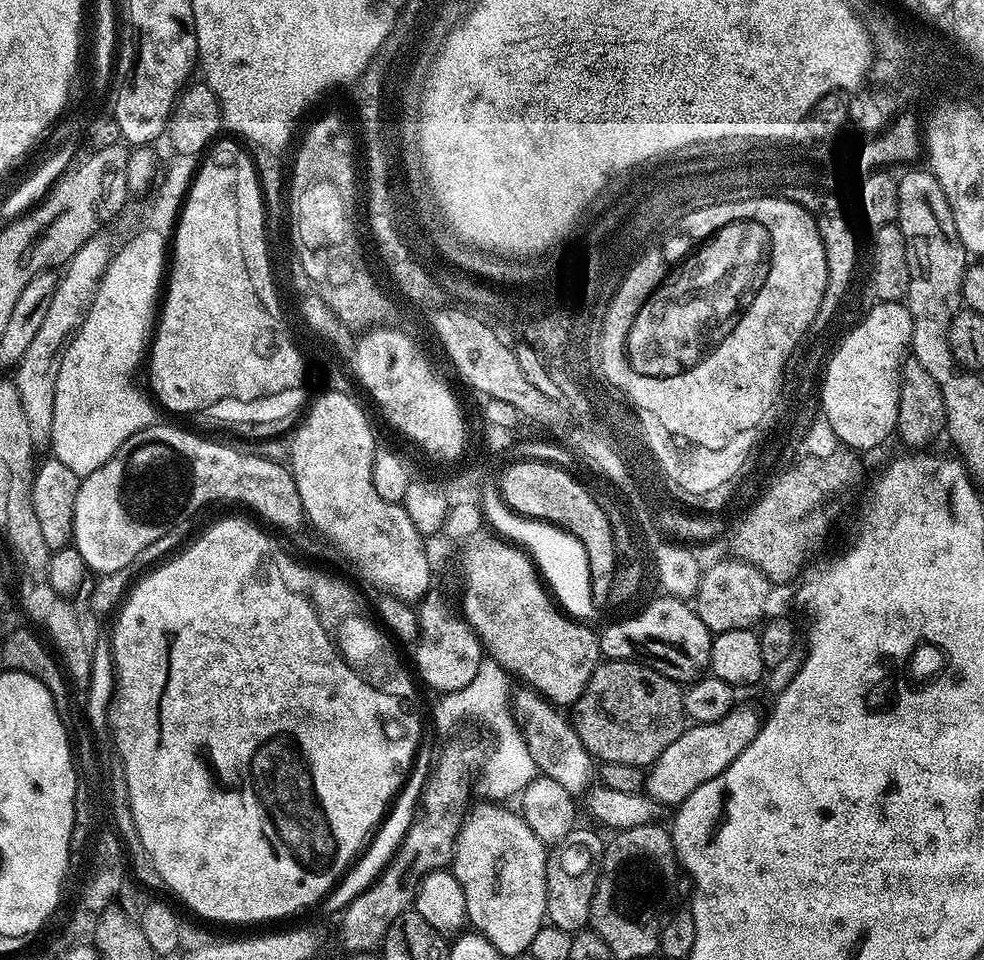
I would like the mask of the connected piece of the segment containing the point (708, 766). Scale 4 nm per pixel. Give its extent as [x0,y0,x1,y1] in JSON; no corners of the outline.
[647,708,761,806]

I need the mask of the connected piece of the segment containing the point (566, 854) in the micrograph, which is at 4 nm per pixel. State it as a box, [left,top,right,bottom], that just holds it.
[546,826,606,934]

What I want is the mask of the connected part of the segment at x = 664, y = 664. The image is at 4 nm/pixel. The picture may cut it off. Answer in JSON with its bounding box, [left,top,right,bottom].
[599,594,713,682]

